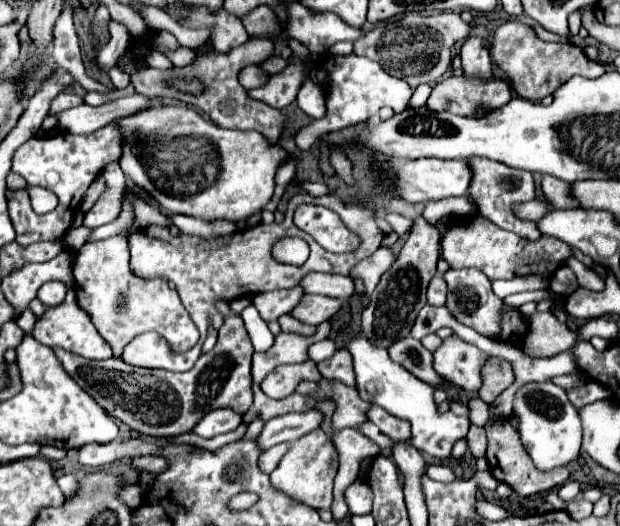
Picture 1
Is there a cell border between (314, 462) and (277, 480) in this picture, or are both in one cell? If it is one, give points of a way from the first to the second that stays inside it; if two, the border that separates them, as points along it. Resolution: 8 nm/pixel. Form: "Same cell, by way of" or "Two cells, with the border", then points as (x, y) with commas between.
Same cell, by way of (313, 466)

